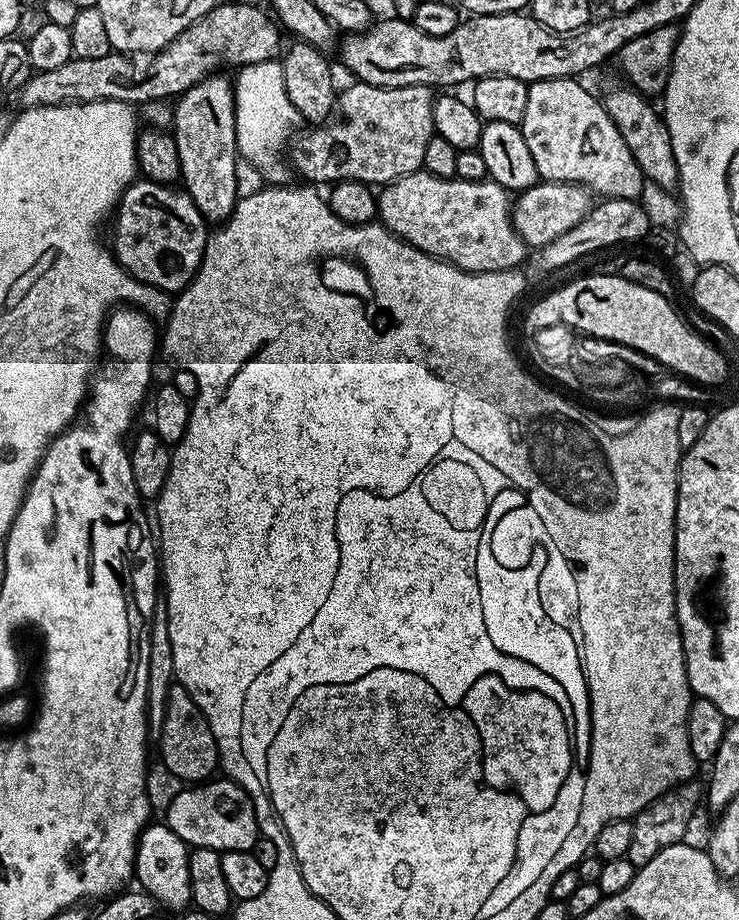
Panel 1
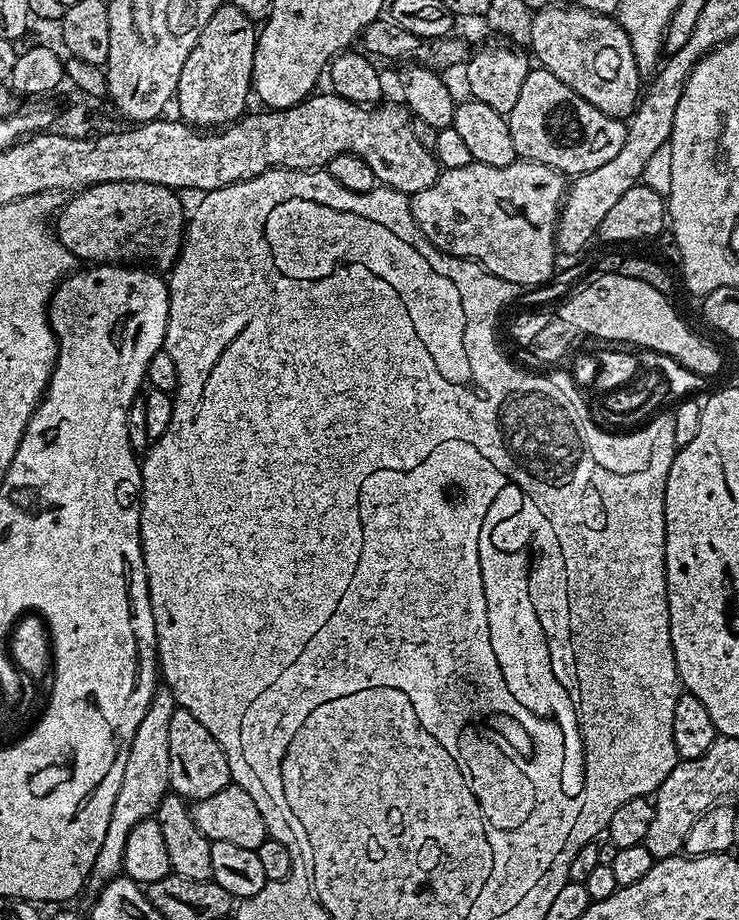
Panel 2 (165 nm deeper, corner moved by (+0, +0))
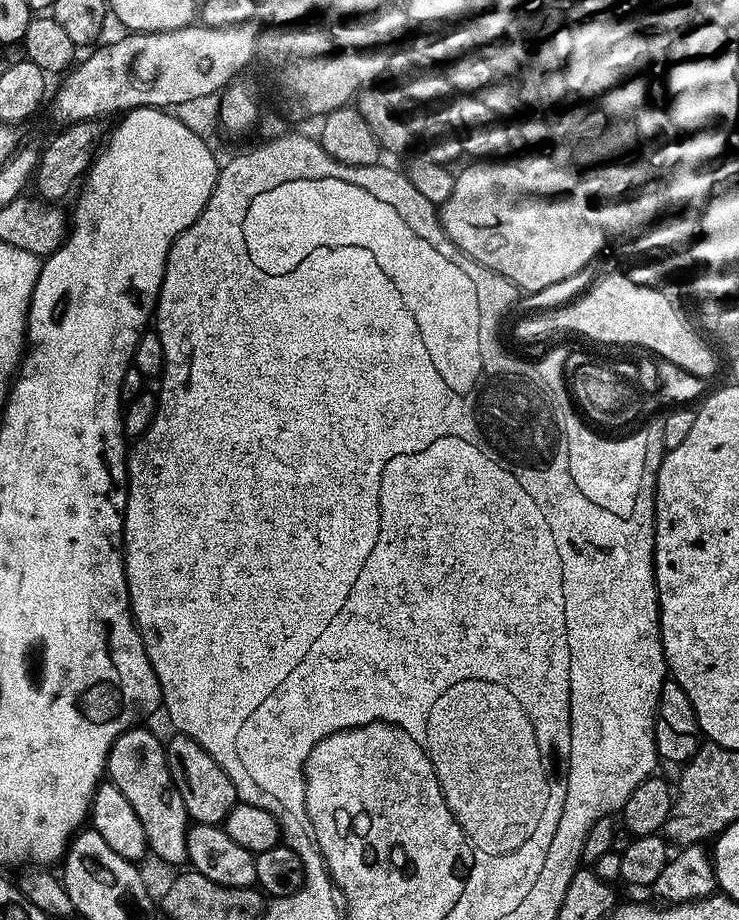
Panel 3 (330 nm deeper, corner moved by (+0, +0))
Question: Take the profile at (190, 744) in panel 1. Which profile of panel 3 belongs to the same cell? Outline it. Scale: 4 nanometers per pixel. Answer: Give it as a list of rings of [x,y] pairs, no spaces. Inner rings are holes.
[[[183,734],[173,735],[172,741],[167,741],[166,751],[170,774],[174,778],[174,786],[178,786],[178,794],[182,794],[182,802],[186,802],[186,810],[189,817],[198,824],[223,825],[224,820],[230,814],[230,810],[238,802],[236,788],[230,782],[230,778],[222,770],[194,738]]]

